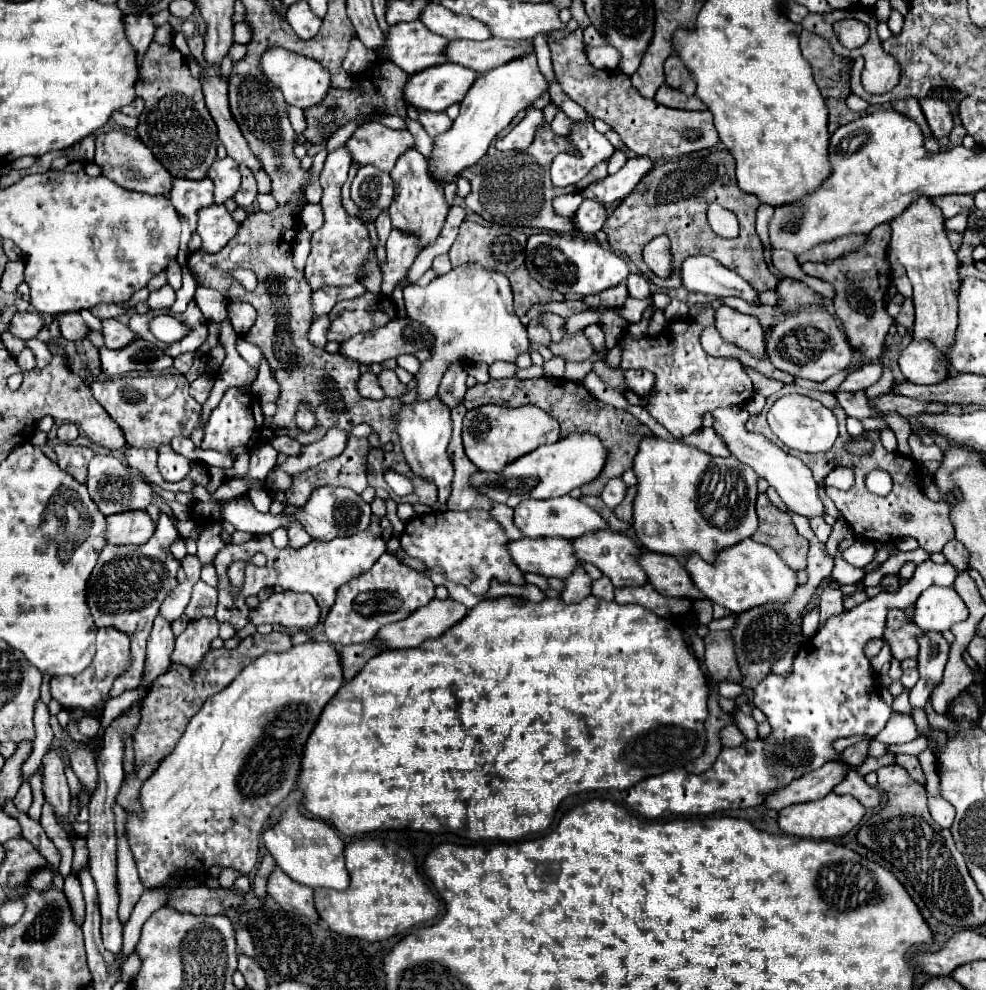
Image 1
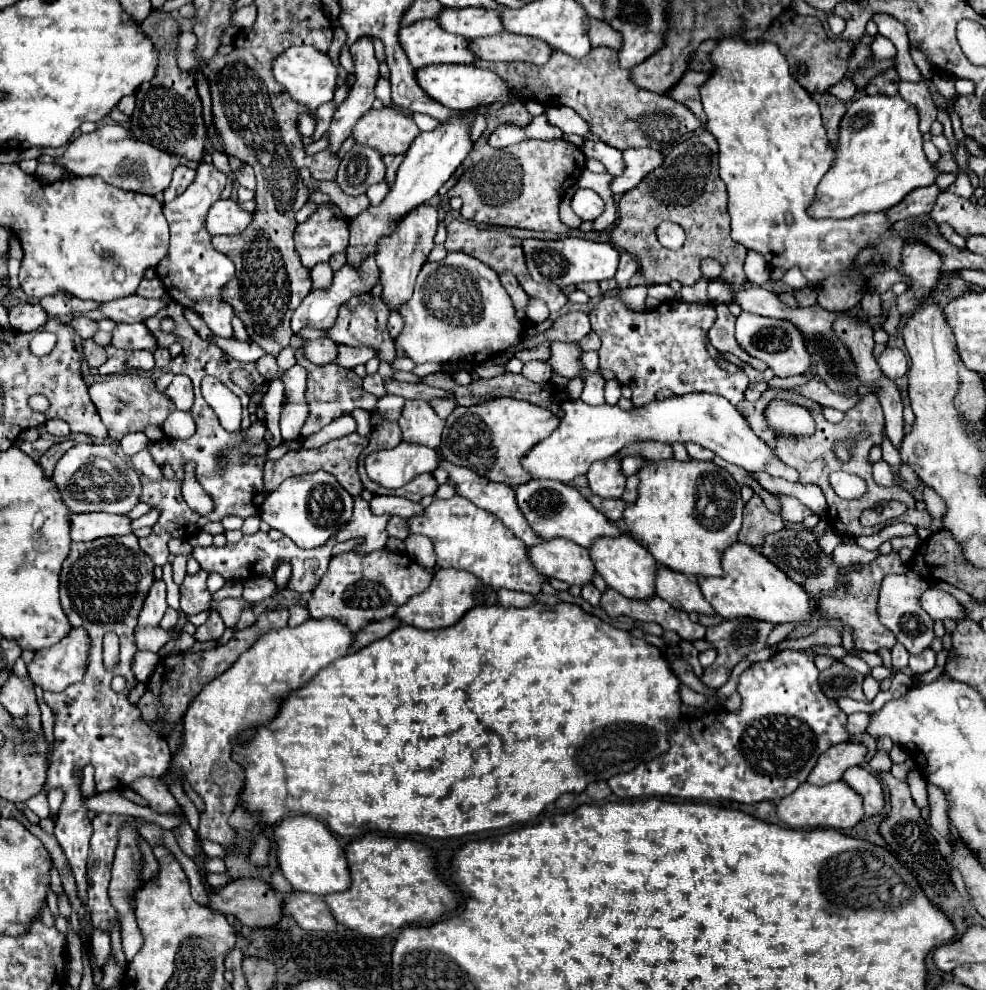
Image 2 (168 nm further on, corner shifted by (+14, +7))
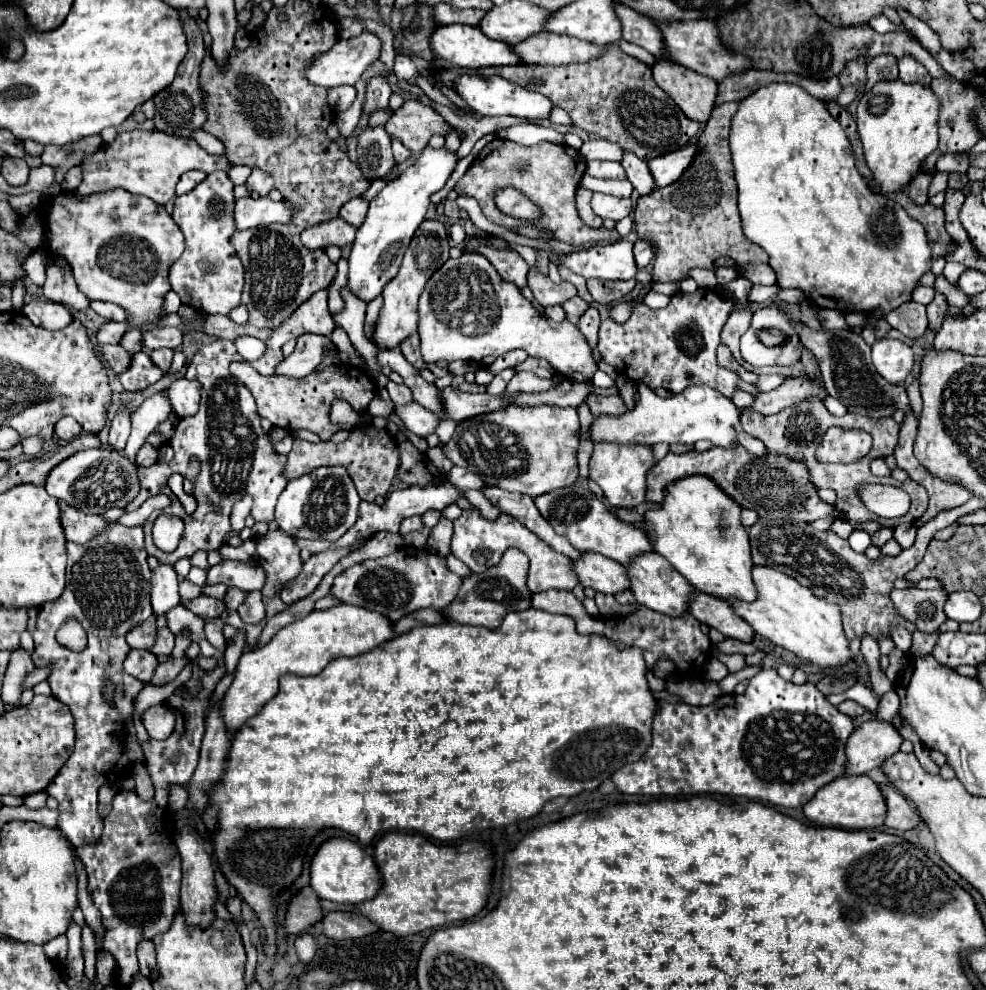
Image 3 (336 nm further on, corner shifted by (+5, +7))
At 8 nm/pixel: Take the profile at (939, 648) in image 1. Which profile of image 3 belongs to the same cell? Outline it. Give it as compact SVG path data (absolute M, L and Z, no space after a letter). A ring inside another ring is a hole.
M904 589L892 591L894 607L902 617L916 623L916 627L924 633L934 633L946 621L944 603L948 593L944 589L920 591L920 589Z

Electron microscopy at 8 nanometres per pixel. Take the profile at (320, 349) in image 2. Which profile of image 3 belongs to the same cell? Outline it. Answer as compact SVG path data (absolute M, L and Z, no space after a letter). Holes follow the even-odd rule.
M302 335L298 337L298 345L292 355L284 357L276 367L276 375L284 375L288 379L302 379L310 375L324 359L324 351L332 347L328 337L322 335Z

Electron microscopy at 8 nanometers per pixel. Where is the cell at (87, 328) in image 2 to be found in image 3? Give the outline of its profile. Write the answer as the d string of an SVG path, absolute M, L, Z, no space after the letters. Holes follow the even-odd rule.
M106 321L100 331L98 331L98 343L120 343L122 335L126 333L128 325L126 323L114 323L114 321Z

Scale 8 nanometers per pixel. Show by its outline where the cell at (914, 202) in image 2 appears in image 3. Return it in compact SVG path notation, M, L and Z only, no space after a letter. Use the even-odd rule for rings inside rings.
M922 171L922 175L916 175L914 183L910 183L910 187L906 187L908 197L914 203L918 203L918 205L928 203L928 187L930 187L930 181L932 181L932 175L930 173L924 173Z

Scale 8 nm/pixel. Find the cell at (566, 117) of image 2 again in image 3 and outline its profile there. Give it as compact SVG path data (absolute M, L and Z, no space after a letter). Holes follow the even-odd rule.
M427 96L418 97L423 104L433 107L438 113L456 129L460 129L464 133L464 139L457 151L458 159L465 158L473 149L475 143L483 136L494 133L500 128L518 125L518 123L526 123L524 119L516 119L512 116L493 116L498 118L490 118L488 116L481 117L480 120L469 115L457 116L449 107L430 101Z

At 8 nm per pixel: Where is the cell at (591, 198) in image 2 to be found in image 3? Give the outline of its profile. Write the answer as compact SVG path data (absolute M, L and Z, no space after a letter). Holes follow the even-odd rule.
M594 193L594 197L592 197L592 209L602 219L620 221L620 219L630 215L632 201L630 199L622 199L622 197L604 195L604 193Z

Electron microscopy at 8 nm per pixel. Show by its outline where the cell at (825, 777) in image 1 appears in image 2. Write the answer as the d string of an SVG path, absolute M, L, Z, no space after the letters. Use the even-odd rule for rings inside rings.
M845 741L845 743L829 747L825 753L819 755L813 771L809 773L807 783L811 783L811 785L827 785L827 783L839 781L847 767L863 763L865 753L867 753L867 749L863 745L851 743L851 741Z

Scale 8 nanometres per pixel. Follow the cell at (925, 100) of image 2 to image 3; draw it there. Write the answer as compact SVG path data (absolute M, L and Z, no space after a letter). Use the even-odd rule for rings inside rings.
M904 55L902 59L898 59L898 69L900 69L900 79L904 83L924 83L930 85L932 77L926 71L926 67L922 63L918 63L912 55Z

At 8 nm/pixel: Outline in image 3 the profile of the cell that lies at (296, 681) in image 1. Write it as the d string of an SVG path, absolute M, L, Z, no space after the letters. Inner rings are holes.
M340 603L324 611L312 611L310 615L306 615L306 619L294 621L290 627L278 631L266 645L242 653L234 683L226 691L222 705L222 717L228 731L234 733L246 719L254 717L278 693L278 679L284 673L318 675L330 661L372 651L392 637L394 625L390 623L390 619L348 603Z

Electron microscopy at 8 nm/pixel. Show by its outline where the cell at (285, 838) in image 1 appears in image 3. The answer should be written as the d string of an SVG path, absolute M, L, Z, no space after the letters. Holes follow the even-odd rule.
M334 837L326 841L312 859L310 887L318 893L320 899L358 905L372 899L382 889L382 875L374 863L374 857L364 853L364 849L358 843Z

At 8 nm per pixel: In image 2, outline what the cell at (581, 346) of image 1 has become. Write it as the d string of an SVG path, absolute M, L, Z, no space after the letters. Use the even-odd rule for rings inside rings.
M591 331L589 335L585 335L585 339L581 339L579 343L577 343L583 351L589 351L589 349L593 349L593 351L598 351L601 346L601 341L599 336Z

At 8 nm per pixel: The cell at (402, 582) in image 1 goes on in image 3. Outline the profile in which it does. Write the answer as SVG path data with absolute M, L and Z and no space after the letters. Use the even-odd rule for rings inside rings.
M404 547L386 557L368 559L342 571L334 579L330 593L342 603L366 607L370 611L390 617L392 621L398 621L404 615L410 615L424 607L430 607L436 611L446 609L454 601L460 585L462 585L462 577L458 577L446 567L444 557L428 549Z

